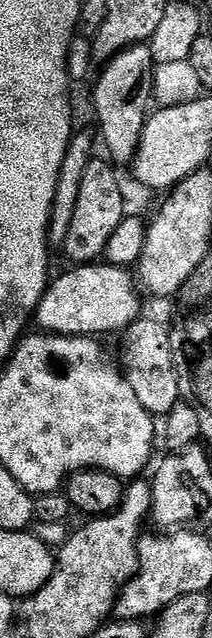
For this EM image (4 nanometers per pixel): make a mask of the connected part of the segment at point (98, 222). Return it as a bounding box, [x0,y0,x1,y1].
[64,160,127,264]

